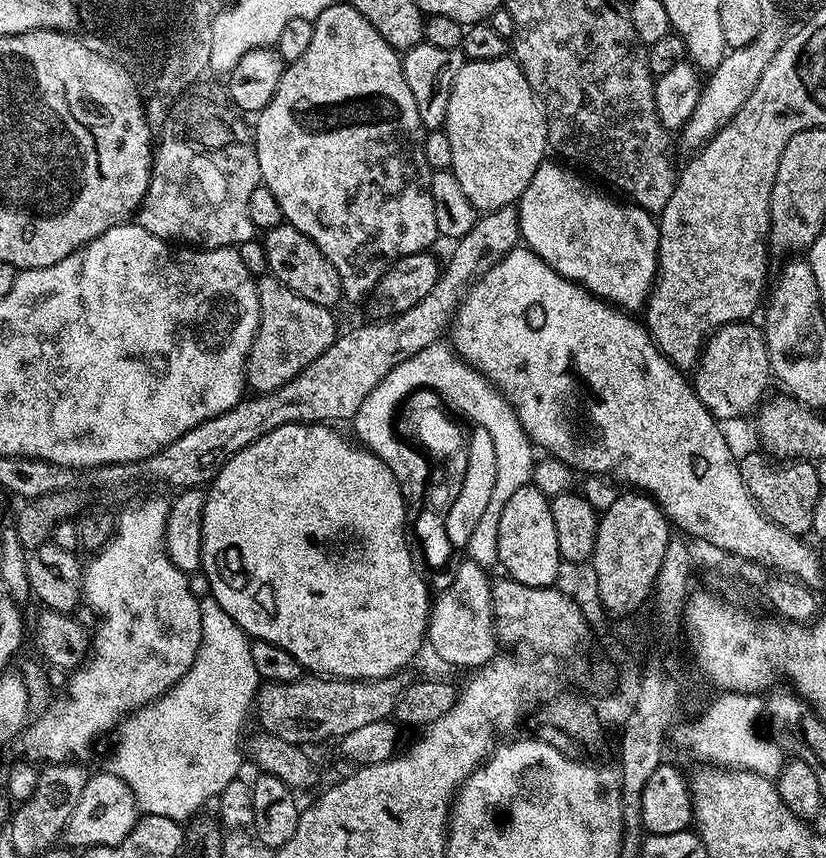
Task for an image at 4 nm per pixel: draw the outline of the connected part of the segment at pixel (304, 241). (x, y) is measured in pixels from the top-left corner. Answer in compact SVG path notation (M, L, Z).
M277 223L267 230L269 232L262 236L262 243L271 276L282 282L282 286L294 290L294 294L306 298L306 302L318 302L318 306L335 309L336 303L341 303L342 293L338 270L334 270L330 258L326 258L326 254L322 254L306 234L302 234L302 230L290 223Z

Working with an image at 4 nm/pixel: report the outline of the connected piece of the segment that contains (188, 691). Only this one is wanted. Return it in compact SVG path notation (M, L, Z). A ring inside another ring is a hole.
M200 600L200 613L205 620L204 633L200 639L200 652L194 658L190 671L168 692L163 692L158 700L127 715L115 729L116 745L112 757L106 764L107 771L122 778L134 794L141 813L149 816L169 816L171 820L187 821L207 800L215 801L220 792L240 772L240 731L248 720L252 699L262 687L258 670L254 670L254 658L250 658L252 640L217 600ZM212 620L220 624L212 625Z

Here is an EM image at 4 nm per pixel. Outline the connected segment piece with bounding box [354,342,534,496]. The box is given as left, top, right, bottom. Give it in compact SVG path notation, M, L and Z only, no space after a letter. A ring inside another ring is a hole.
M444 342L426 346L426 350L418 350L414 358L406 358L406 362L394 366L394 370L390 370L390 374L386 374L386 378L382 378L382 382L378 382L374 390L370 390L366 402L362 402L354 417L355 439L363 447L373 452L382 462L388 461L388 456L396 456L396 440L392 436L392 428L388 428L388 416L392 416L392 404L396 404L396 400L400 400L400 396L404 396L404 392L408 392L408 388L416 384L432 384L432 388L440 388L440 392L444 392L444 397L453 406L460 406L470 414L481 429L490 430L496 443L496 453L500 452L500 484L495 484L496 496L500 496L500 488L504 488L504 492L518 494L518 490L531 481L534 445L528 439L522 422L518 422L516 411L480 371L471 368L456 353L455 348Z

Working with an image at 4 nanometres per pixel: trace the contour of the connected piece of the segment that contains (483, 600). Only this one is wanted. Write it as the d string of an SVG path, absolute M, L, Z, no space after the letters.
M465 559L464 564L455 565L454 580L448 589L441 591L435 597L428 613L427 647L433 648L437 656L446 664L475 670L484 667L489 661L497 657L498 641L496 639L496 615L492 613L492 586L493 581L488 580L486 568L474 561Z

